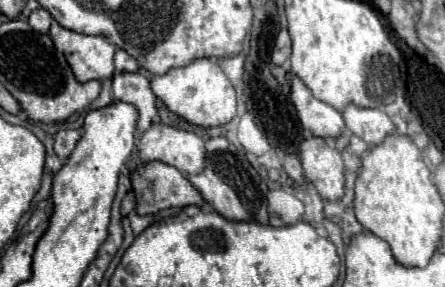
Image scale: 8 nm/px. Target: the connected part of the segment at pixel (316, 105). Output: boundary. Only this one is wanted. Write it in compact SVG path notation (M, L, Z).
M290 73L290 89L292 89L292 103L296 107L298 119L304 129L308 129L316 137L340 137L340 129L344 127L344 119L340 111L332 105L318 101L304 83Z

